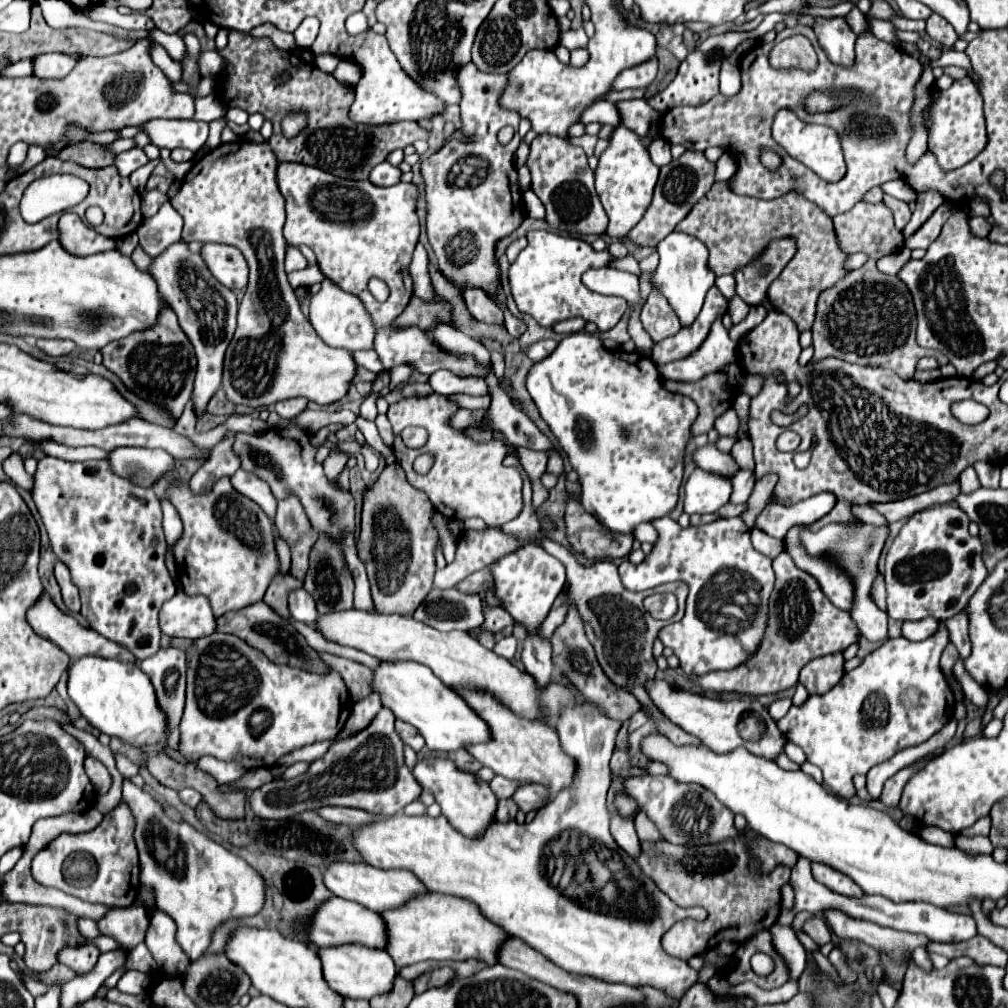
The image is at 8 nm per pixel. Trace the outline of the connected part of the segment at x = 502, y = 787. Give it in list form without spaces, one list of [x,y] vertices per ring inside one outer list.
[[[495,775],[495,779],[491,781],[491,789],[495,791],[497,799],[509,799],[511,793],[519,789],[519,785],[527,785],[527,781],[507,781],[505,777],[499,777],[499,775]]]

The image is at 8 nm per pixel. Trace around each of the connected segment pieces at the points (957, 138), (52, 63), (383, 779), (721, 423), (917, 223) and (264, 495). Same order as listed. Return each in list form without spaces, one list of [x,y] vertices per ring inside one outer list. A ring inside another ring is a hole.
[[[969,77],[955,81],[949,89],[939,91],[929,107],[929,151],[935,153],[943,171],[953,171],[975,159],[987,145],[983,97]]]
[[[49,53],[49,55],[35,57],[35,77],[63,79],[75,67],[75,63],[77,63],[75,59],[61,55],[61,53]]]
[[[381,709],[367,729],[333,743],[303,775],[289,781],[275,779],[255,789],[251,795],[251,809],[265,819],[287,819],[305,809],[315,811],[325,805],[355,807],[383,817],[399,813],[405,805],[419,799],[423,789],[403,761],[403,741],[395,733],[393,723],[393,713]]]
[[[729,407],[725,413],[721,413],[715,421],[715,429],[719,431],[719,435],[737,435],[739,425],[741,425],[741,421],[733,407]]]
[[[935,191],[917,193],[917,207],[915,207],[915,211],[913,211],[911,221],[909,221],[907,227],[903,229],[905,239],[907,239],[909,235],[913,235],[913,233],[923,225],[923,221],[927,221],[927,219],[931,217],[931,213],[939,207],[941,201],[943,201],[943,197],[939,197],[939,193],[935,193]]]
[[[237,471],[231,477],[233,487],[249,497],[251,501],[255,501],[263,511],[267,511],[267,517],[275,517],[275,509],[277,509],[277,501],[271,493],[271,489],[267,489],[267,483],[263,483],[259,477],[255,477],[255,473],[247,473],[247,471]]]

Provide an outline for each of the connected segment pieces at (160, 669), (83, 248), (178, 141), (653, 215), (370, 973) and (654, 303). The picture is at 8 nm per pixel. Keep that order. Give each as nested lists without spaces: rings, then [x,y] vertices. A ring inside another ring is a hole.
[[[175,647],[159,649],[159,653],[143,659],[139,667],[155,685],[159,707],[167,713],[167,747],[177,751],[181,739],[179,723],[185,705],[185,651]]]
[[[63,213],[59,219],[59,243],[67,253],[77,257],[87,257],[99,253],[99,233],[89,227],[79,215]]]
[[[153,119],[143,125],[145,133],[149,133],[153,145],[167,147],[167,149],[191,149],[199,151],[209,135],[209,123],[183,119],[183,121],[169,121],[169,119]]]
[[[687,151],[679,159],[673,159],[669,165],[663,165],[659,181],[655,185],[653,203],[647,209],[643,221],[639,221],[637,227],[631,229],[631,233],[627,233],[627,237],[639,247],[657,247],[657,243],[663,237],[667,237],[677,227],[677,223],[687,217],[689,209],[711,189],[713,175],[715,175],[715,163],[707,161],[703,153]]]
[[[339,945],[317,949],[317,955],[323,965],[323,979],[335,993],[343,997],[371,999],[373,995],[387,993],[393,987],[393,979],[397,975],[395,963],[383,949],[371,949],[367,945]]]
[[[651,289],[651,295],[643,305],[639,319],[643,323],[643,329],[647,329],[647,333],[651,335],[651,341],[655,343],[675,335],[681,329],[679,319],[675,317],[671,305],[667,303],[665,297],[661,297],[657,289]]]

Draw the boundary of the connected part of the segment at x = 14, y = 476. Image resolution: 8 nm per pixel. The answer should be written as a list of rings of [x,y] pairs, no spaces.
[[[13,453],[9,459],[5,459],[5,461],[3,461],[3,469],[5,469],[7,477],[9,477],[17,487],[21,487],[21,489],[25,489],[25,491],[31,491],[31,489],[33,489],[33,477],[25,473],[21,455]]]

